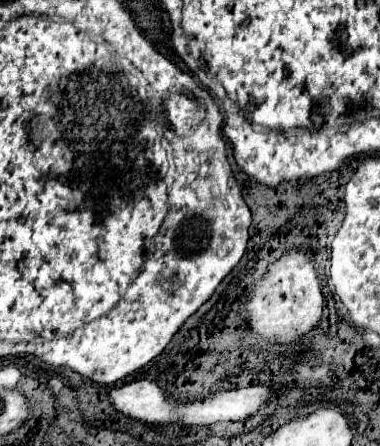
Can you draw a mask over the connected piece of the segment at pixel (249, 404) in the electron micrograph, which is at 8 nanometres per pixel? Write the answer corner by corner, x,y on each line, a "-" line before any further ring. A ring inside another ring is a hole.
137,380
131,384
125,384
121,388
111,390
111,402
113,406
137,420
145,420
151,424
213,424
221,420
245,420
247,416
255,414
265,400
269,398
273,388
267,386
247,386
247,388
237,388
237,390
221,390
207,394
203,398
193,396
191,400
181,400
159,388
155,382
149,380

